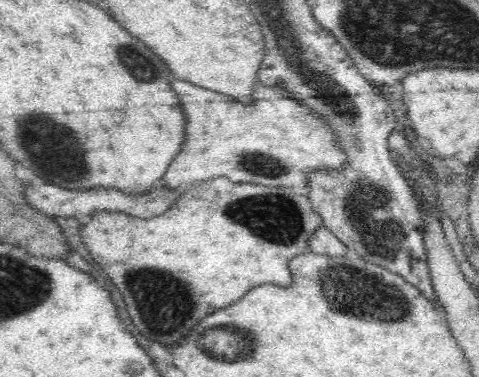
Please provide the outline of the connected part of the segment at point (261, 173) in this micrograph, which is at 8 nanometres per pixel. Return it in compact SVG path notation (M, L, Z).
M181 79L171 85L187 115L187 141L162 179L167 188L181 190L195 181L215 177L229 177L235 183L301 188L309 185L311 171L339 171L347 165L347 154L337 146L333 128L321 115L291 97L281 101L259 99L259 103L245 105Z

